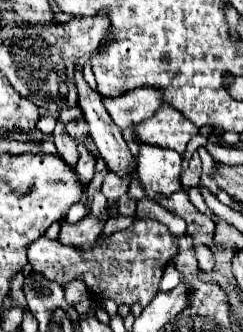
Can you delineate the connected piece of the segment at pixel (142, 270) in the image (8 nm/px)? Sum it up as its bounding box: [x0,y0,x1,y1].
[26,218,176,308]

